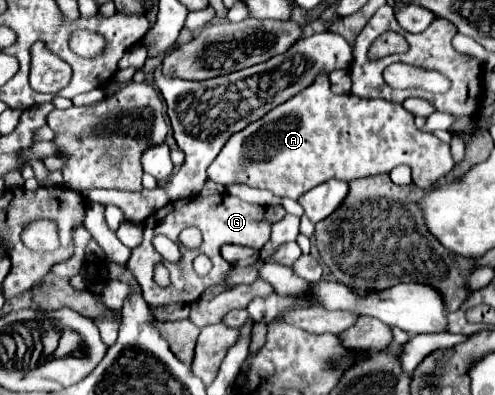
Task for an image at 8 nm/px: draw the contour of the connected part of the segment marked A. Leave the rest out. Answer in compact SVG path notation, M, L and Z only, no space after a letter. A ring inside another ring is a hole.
M321 72L311 86L297 92L291 100L279 104L275 110L267 112L263 118L249 124L245 130L233 134L213 164L207 168L209 180L229 186L229 184L247 184L251 188L267 188L277 196L287 196L297 200L311 188L339 178L351 182L355 178L387 174L395 166L407 164L413 170L415 186L427 190L441 176L453 168L453 158L449 146L443 144L433 134L423 134L413 124L413 114L409 114L401 104L387 100L369 100L353 94L333 94L329 84L329 74Z

